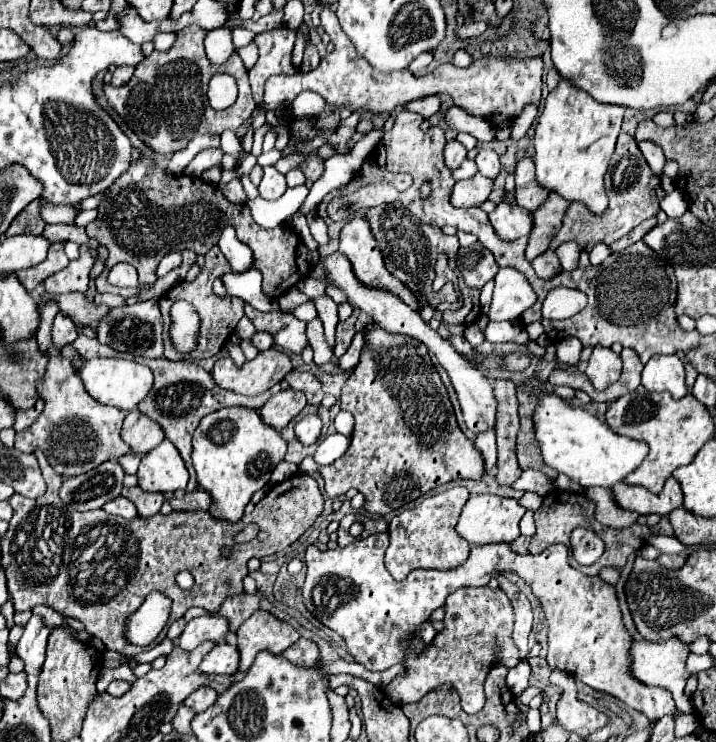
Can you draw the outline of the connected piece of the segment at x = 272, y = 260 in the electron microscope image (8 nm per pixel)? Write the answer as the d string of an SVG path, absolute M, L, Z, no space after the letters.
M139 155L131 167L109 189L105 189L105 199L99 203L97 213L97 219L85 229L89 239L97 239L109 251L107 267L95 281L99 293L107 291L121 297L135 297L137 289L121 289L107 283L107 273L113 265L129 263L137 269L141 283L153 283L157 279L155 269L169 251L181 253L183 249L191 249L197 255L205 255L217 245L217 239L227 225L235 227L237 239L253 251L253 267L263 275L263 293L267 297L279 299L281 293L307 279L311 271L307 247L299 241L293 229L285 225L263 229L253 221L245 203L229 203L213 185L201 179L189 175L167 175L165 169L157 167L155 161L145 155Z

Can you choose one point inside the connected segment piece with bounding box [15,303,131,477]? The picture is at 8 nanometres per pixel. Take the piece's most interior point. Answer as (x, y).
(77, 434)

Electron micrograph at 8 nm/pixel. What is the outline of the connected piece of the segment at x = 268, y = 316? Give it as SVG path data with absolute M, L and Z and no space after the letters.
M245 305L245 317L255 325L257 331L265 331L273 337L275 347L289 351L289 353L301 353L307 347L305 337L305 321L295 319L289 313L261 313L253 309L251 305Z

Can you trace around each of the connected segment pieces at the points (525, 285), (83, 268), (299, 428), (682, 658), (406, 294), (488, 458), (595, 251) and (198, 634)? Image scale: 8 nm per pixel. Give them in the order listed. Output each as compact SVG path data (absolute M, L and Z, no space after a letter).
M501 267L495 275L495 291L489 311L489 321L515 321L537 301L535 291L521 271L513 267Z
M81 245L81 255L71 261L61 273L51 275L51 279L45 279L45 291L49 295L59 293L85 293L89 287L89 271L93 267L93 255L89 253L89 245Z
M307 415L295 425L295 435L303 445L313 445L321 437L321 419L317 415Z
M667 639L667 641L657 641L657 643L639 641L639 643L633 643L629 649L629 673L633 675L633 679L637 679L643 685L667 689L673 695L673 701L681 713L695 713L691 697L683 693L687 679L691 677L691 673L685 667L687 655L689 655L689 645L679 643L679 639Z
M353 217L341 231L341 253L347 255L355 277L365 285L365 287L375 287L375 289L387 289L389 293L397 295L403 303L407 303L413 311L421 311L421 305L415 301L415 297L411 295L411 291L407 291L407 287L403 287L403 283L399 283L395 277L389 275L389 271L385 269L383 257L379 255L379 247L375 243L375 239L371 239L371 229L367 227L367 221L361 217Z
M487 431L485 435L477 435L475 447L481 455L485 455L485 473L493 469L497 463L497 447L495 447L495 431Z
M599 243L599 245L595 245L595 247L591 249L589 261L591 261L593 265L599 265L603 259L607 259L607 255L609 255L609 247L603 245L603 243Z
M209 615L209 617L197 617L191 619L183 631L183 635L179 637L179 647L183 651L191 651L197 645L201 645L203 641L211 639L211 641L221 641L227 635L227 621L219 615Z

